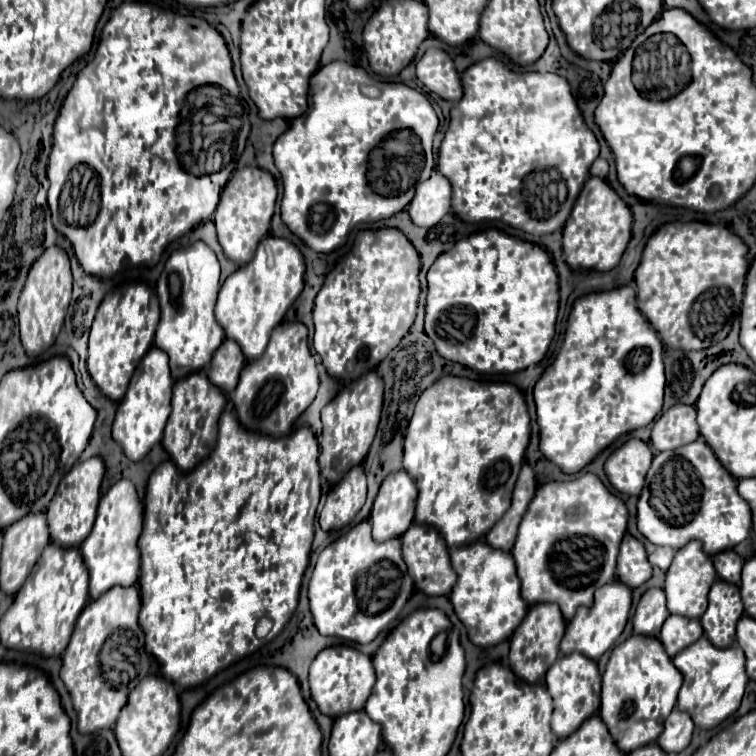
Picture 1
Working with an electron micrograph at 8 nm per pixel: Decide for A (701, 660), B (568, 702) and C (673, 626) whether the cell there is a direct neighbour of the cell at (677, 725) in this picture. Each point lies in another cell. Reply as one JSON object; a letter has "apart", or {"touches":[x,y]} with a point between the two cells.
{"A":{"touches":[688,714]},"B":"apart","C":"apart"}

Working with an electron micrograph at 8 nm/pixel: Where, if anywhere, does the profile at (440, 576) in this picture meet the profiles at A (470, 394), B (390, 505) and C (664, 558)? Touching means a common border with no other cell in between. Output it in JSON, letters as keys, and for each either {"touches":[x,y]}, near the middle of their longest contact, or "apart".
{"A":{"touches":[437,531]},"B":{"touches":[406,529]},"C":"apart"}

